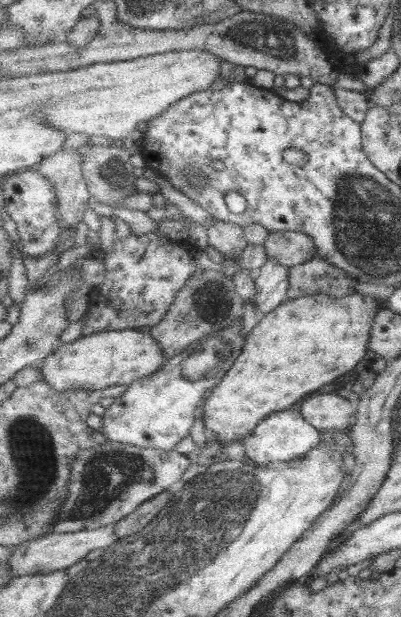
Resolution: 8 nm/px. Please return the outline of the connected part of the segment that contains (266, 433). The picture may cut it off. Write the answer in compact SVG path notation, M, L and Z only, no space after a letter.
M301 408L289 409L269 415L269 418L262 420L254 434L243 440L245 453L248 458L255 460L257 464L263 465L281 465L289 460L307 454L314 448L321 446L325 436L321 429L311 424L302 413Z

